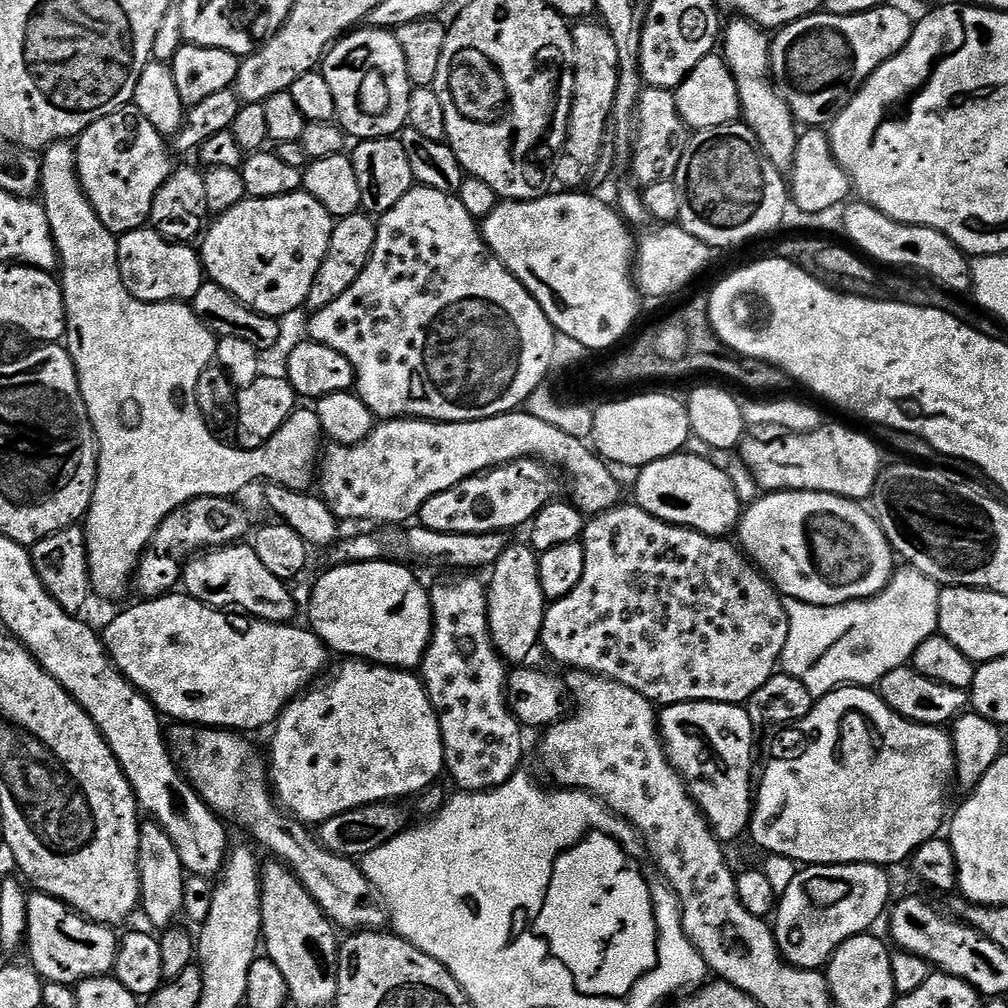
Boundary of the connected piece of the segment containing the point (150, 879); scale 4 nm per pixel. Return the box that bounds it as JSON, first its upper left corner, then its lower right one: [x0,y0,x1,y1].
[138,822,186,930]

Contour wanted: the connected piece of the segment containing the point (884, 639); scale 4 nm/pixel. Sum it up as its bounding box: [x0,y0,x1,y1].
[780,567,942,694]

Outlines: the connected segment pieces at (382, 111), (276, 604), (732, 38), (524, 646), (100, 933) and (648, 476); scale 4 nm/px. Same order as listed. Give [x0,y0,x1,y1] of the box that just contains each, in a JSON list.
[[322,26,414,140],[182,542,296,624],[722,18,798,169],[488,543,548,666],[26,890,118,985],[635,454,742,538]]

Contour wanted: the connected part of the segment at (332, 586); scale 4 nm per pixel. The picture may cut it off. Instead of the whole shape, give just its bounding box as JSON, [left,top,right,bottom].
[308,559,432,669]

